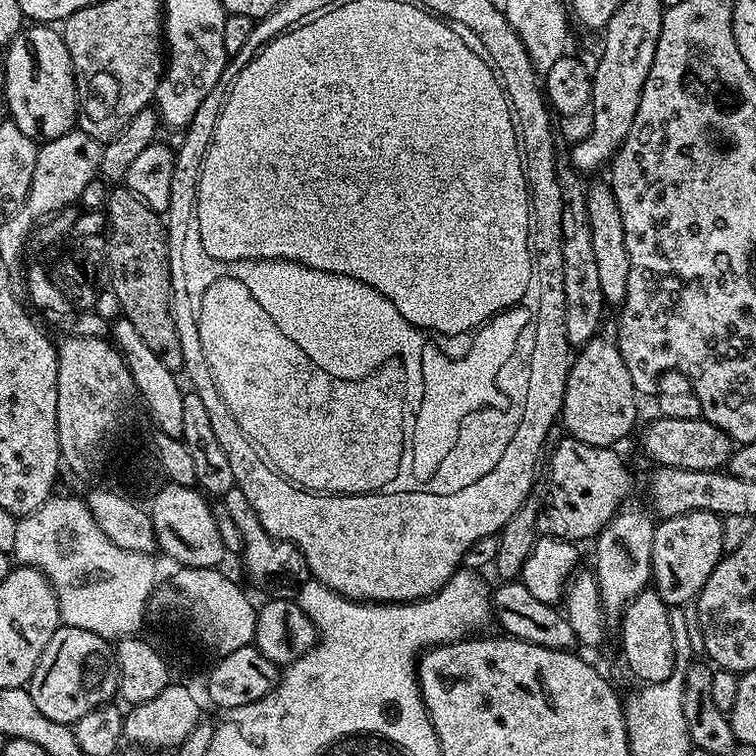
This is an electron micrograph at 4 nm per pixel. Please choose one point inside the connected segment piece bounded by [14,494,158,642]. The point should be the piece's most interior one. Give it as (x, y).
(100, 587)

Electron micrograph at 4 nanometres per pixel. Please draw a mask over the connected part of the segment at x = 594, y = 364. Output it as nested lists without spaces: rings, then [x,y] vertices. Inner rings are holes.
[[[593,338],[575,353],[568,369],[564,404],[559,419],[569,437],[595,448],[612,448],[624,440],[636,424],[638,393],[630,382],[630,370],[611,339]],[[564,420],[564,421],[563,421]]]

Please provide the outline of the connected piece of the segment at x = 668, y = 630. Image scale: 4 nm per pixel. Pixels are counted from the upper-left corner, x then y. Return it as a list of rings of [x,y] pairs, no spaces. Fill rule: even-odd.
[[[654,590],[638,593],[619,617],[620,648],[628,668],[644,684],[661,684],[677,671],[678,653],[674,646],[674,629],[670,626],[670,606]]]

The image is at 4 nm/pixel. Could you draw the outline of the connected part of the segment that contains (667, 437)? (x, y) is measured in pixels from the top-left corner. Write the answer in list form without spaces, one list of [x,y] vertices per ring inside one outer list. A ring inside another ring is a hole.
[[[660,416],[655,418],[644,428],[644,452],[653,460],[653,465],[662,467],[662,468],[681,468],[682,470],[710,470],[711,472],[723,469],[727,465],[728,459],[733,454],[734,451],[734,442],[728,437],[722,430],[718,430],[718,426],[714,426],[711,420],[705,420],[703,418],[668,418]]]

